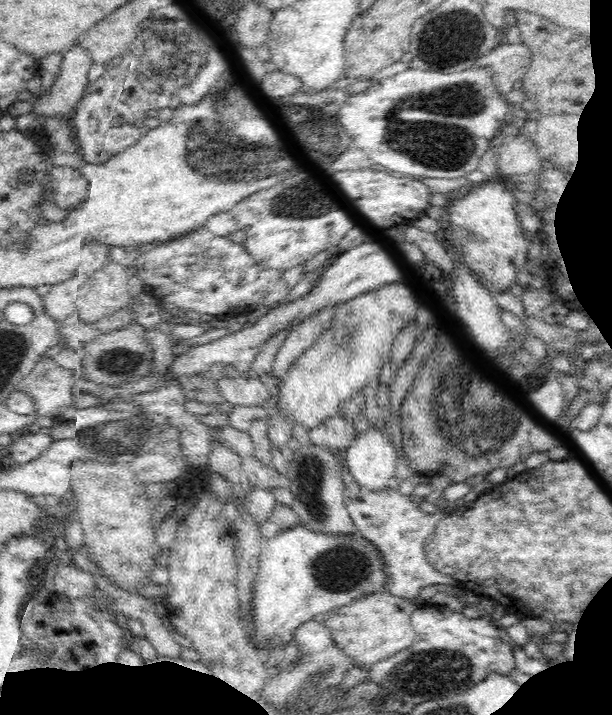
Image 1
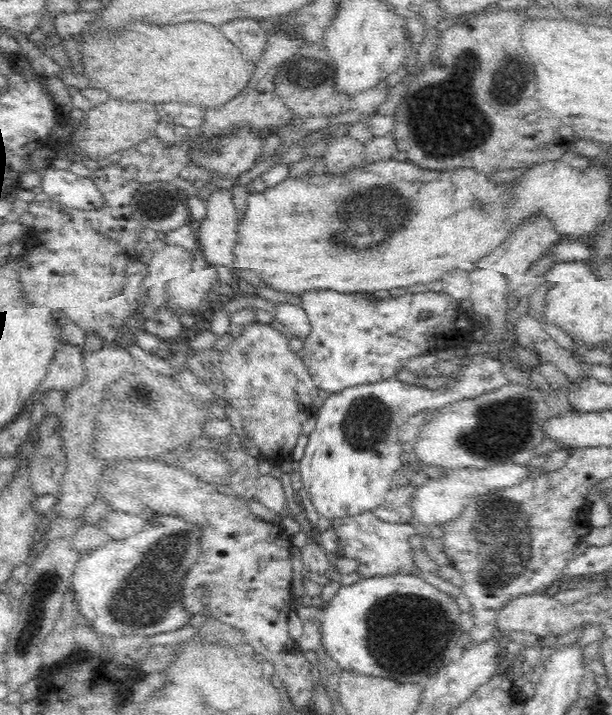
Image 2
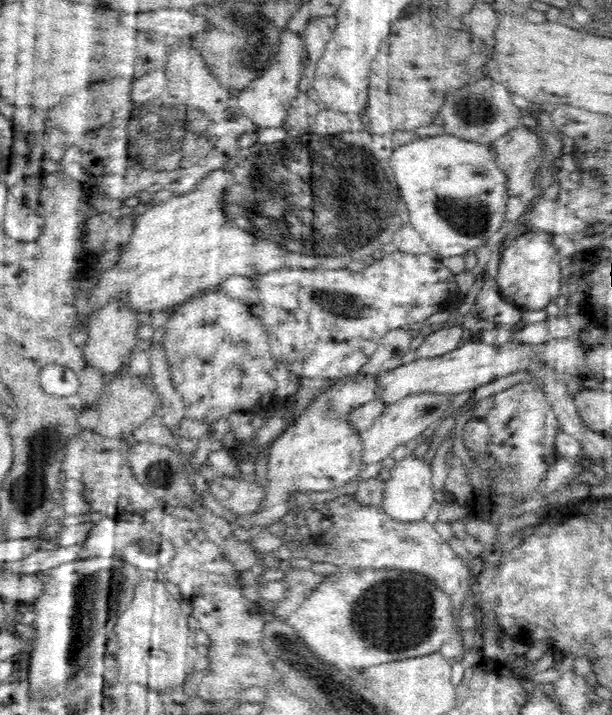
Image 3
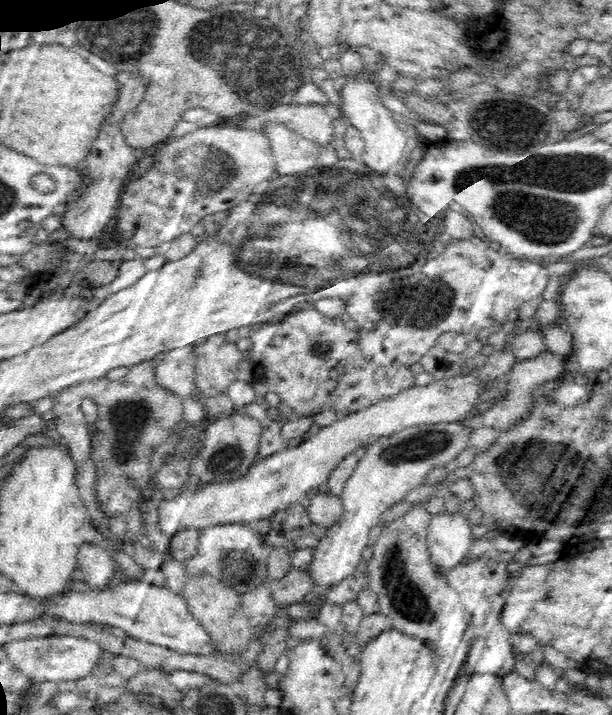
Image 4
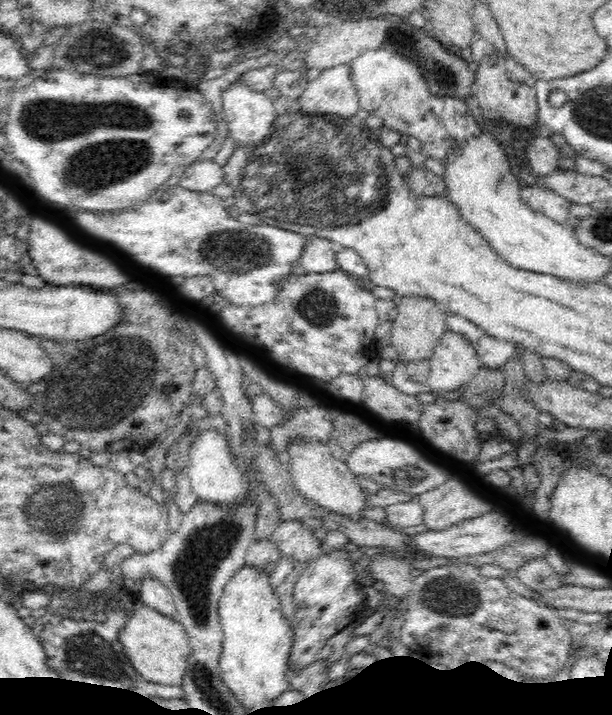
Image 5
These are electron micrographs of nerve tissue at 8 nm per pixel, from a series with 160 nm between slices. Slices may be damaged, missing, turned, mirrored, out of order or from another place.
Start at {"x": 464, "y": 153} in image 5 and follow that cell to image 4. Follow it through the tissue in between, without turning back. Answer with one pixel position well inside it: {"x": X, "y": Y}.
{"x": 1, "y": 339}

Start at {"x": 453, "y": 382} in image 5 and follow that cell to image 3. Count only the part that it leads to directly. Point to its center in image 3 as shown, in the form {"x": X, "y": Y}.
{"x": 112, "y": 329}

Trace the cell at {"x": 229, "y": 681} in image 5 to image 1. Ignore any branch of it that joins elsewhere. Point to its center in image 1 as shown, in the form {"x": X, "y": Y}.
{"x": 307, "y": 572}

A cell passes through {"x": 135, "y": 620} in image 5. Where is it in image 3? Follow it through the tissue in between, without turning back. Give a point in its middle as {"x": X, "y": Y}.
{"x": 418, "y": 691}

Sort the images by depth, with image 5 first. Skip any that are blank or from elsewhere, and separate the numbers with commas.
5, 4, 1, 3, 2

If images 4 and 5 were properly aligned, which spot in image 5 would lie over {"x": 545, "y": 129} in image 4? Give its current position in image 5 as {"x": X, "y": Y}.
{"x": 59, "y": 57}

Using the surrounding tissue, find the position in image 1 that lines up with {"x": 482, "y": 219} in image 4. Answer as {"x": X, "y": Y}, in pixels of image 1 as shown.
{"x": 374, "y": 146}

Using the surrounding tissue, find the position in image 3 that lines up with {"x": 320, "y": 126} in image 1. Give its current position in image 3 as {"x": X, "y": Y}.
{"x": 368, "y": 178}

